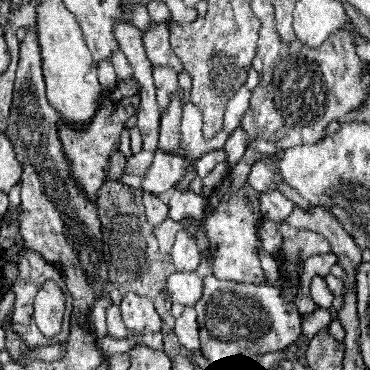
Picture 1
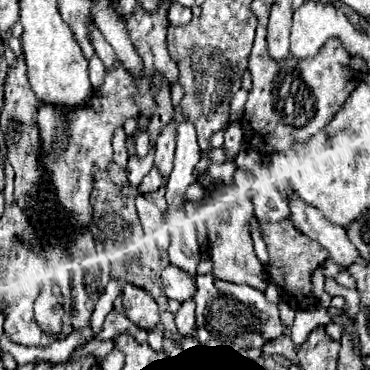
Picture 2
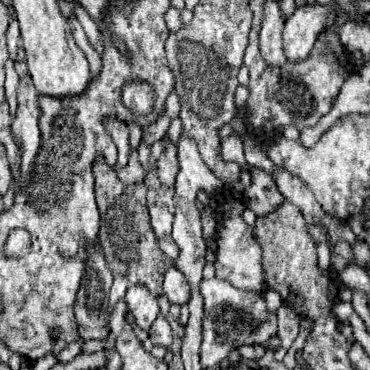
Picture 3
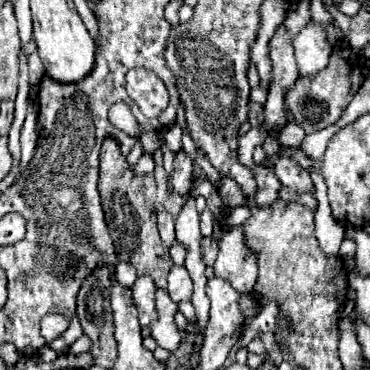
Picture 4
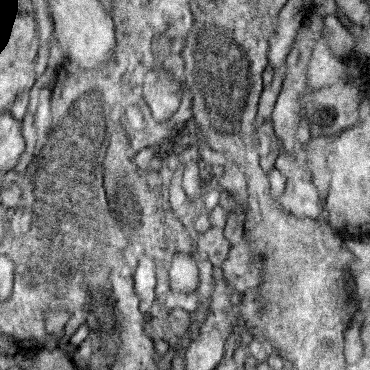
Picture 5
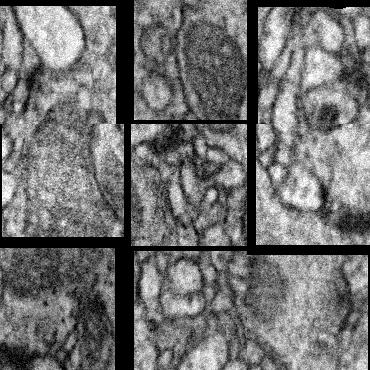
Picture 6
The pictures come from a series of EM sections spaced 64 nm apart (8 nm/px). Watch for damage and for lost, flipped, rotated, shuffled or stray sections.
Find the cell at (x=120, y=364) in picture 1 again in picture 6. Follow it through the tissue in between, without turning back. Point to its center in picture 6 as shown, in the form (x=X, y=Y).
(x=86, y=362)

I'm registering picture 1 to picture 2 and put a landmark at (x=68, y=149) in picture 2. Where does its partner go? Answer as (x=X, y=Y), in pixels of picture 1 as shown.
(x=80, y=145)

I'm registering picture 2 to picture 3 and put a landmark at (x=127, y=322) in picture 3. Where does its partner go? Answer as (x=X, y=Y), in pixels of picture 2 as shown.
(x=124, y=314)

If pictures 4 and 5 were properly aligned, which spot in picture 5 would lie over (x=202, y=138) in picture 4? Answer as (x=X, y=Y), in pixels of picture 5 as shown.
(x=209, y=137)

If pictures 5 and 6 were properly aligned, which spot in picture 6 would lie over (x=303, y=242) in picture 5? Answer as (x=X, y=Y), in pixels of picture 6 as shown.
(x=305, y=234)

